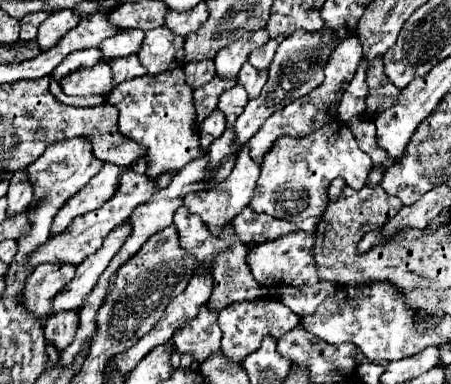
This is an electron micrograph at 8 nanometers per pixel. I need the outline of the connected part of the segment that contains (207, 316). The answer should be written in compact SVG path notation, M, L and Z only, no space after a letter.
M206 304L202 306L202 312L186 324L186 328L178 328L174 332L172 340L176 350L192 354L198 362L206 360L212 352L220 350L220 338L222 332L218 328L218 312L210 310Z

